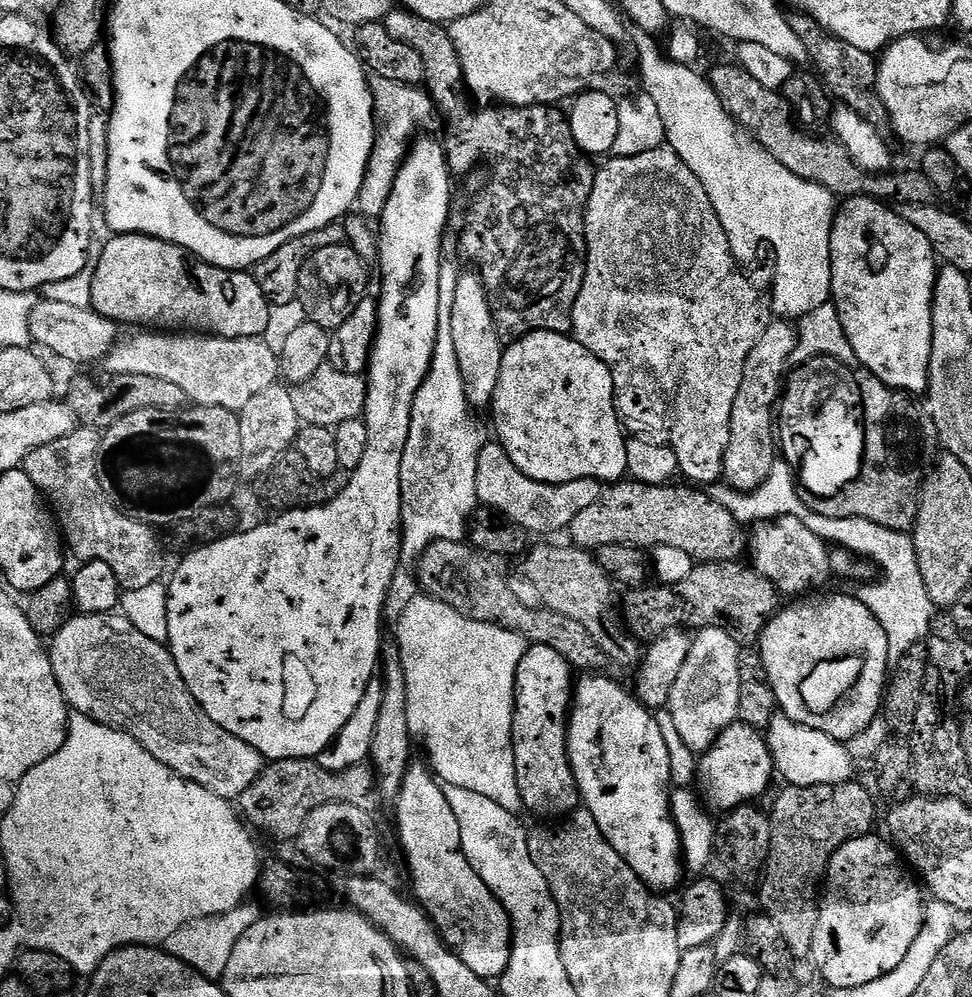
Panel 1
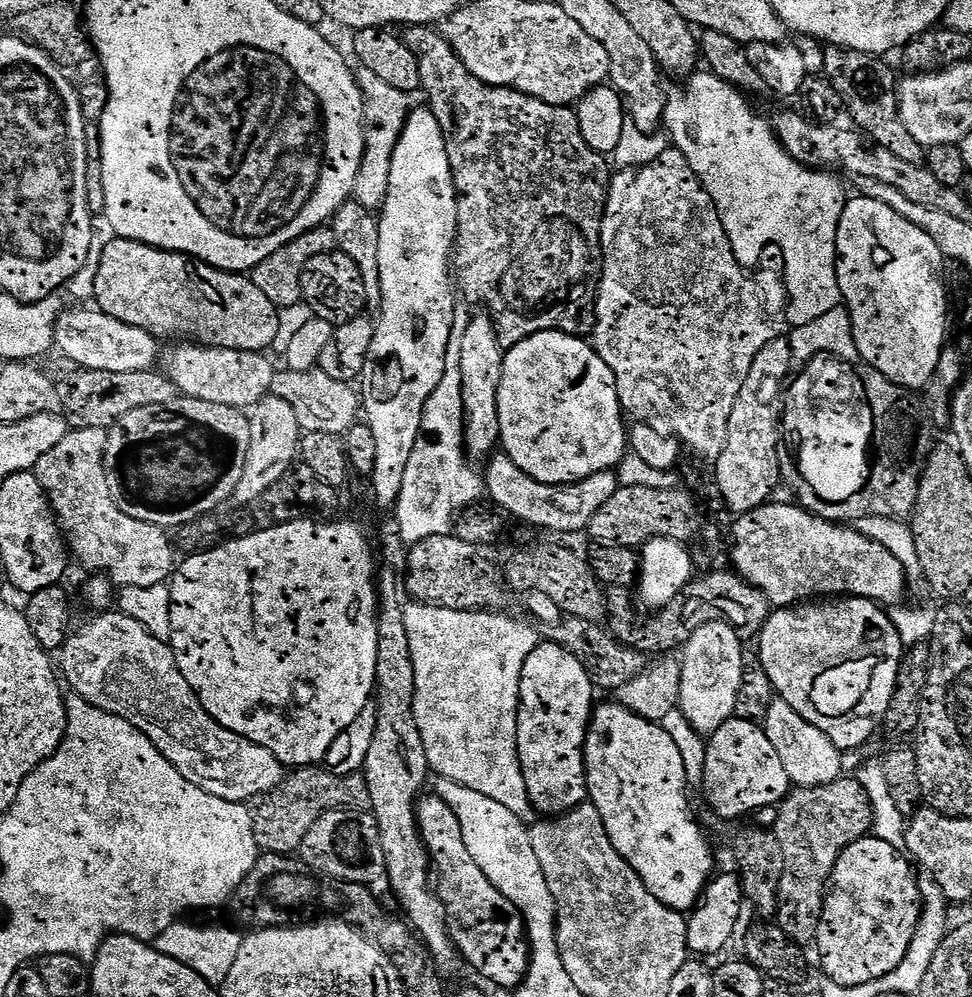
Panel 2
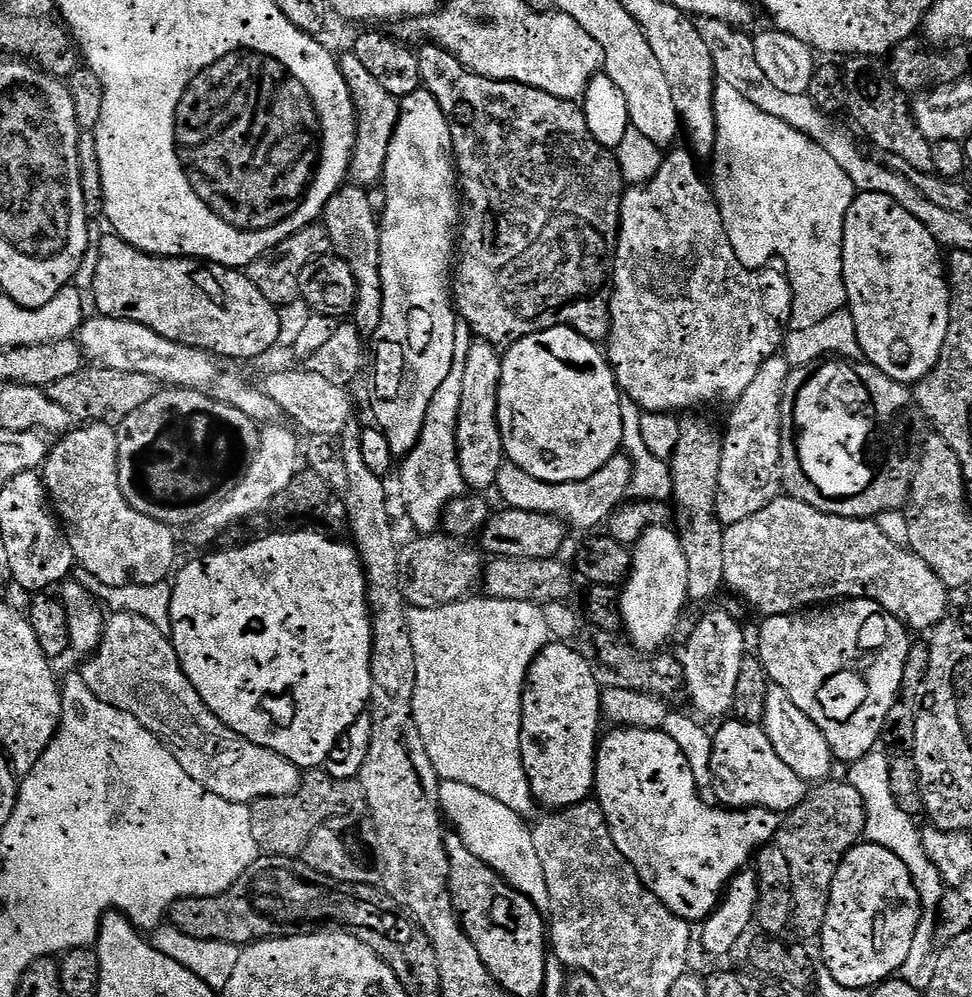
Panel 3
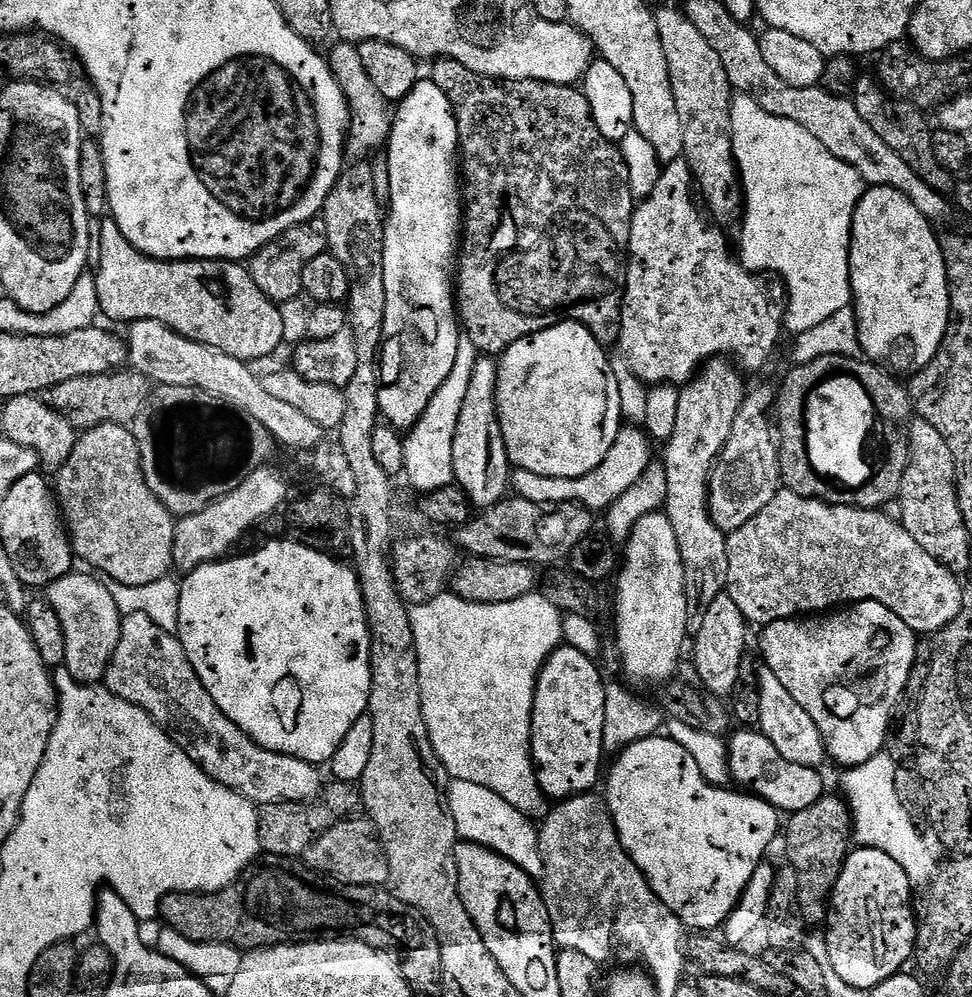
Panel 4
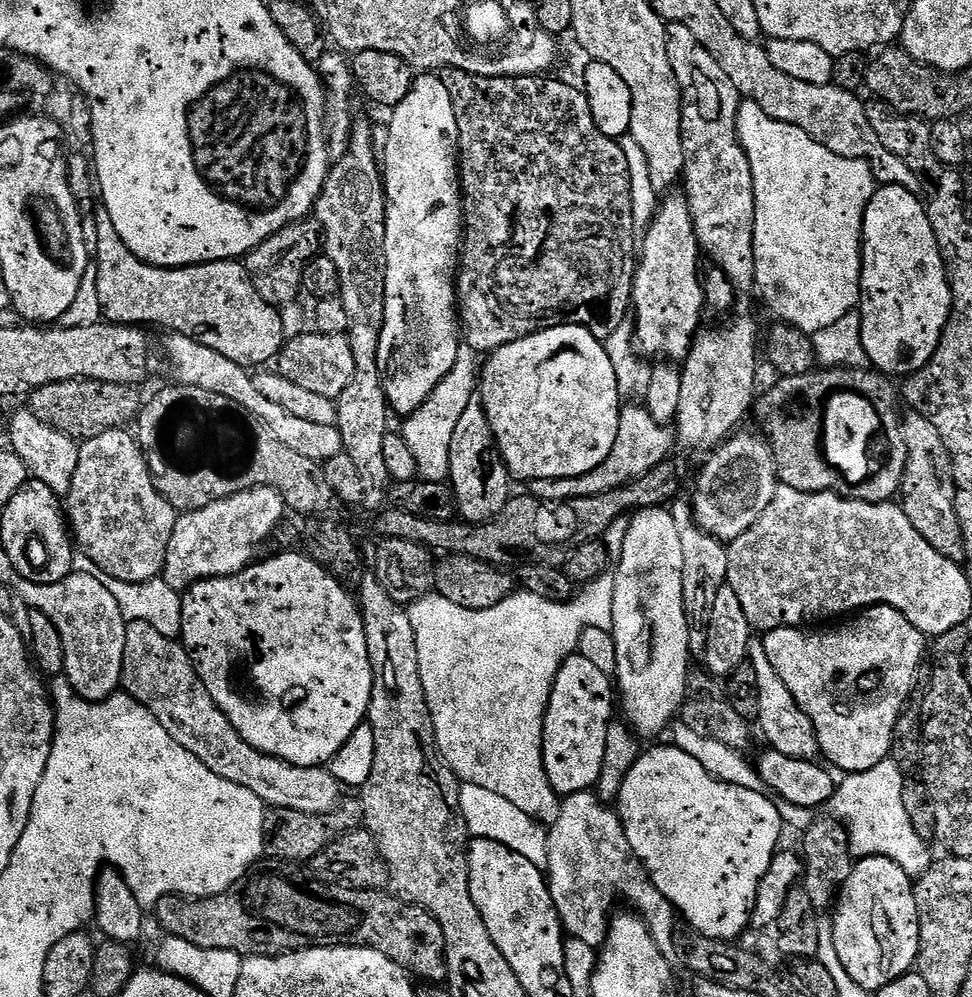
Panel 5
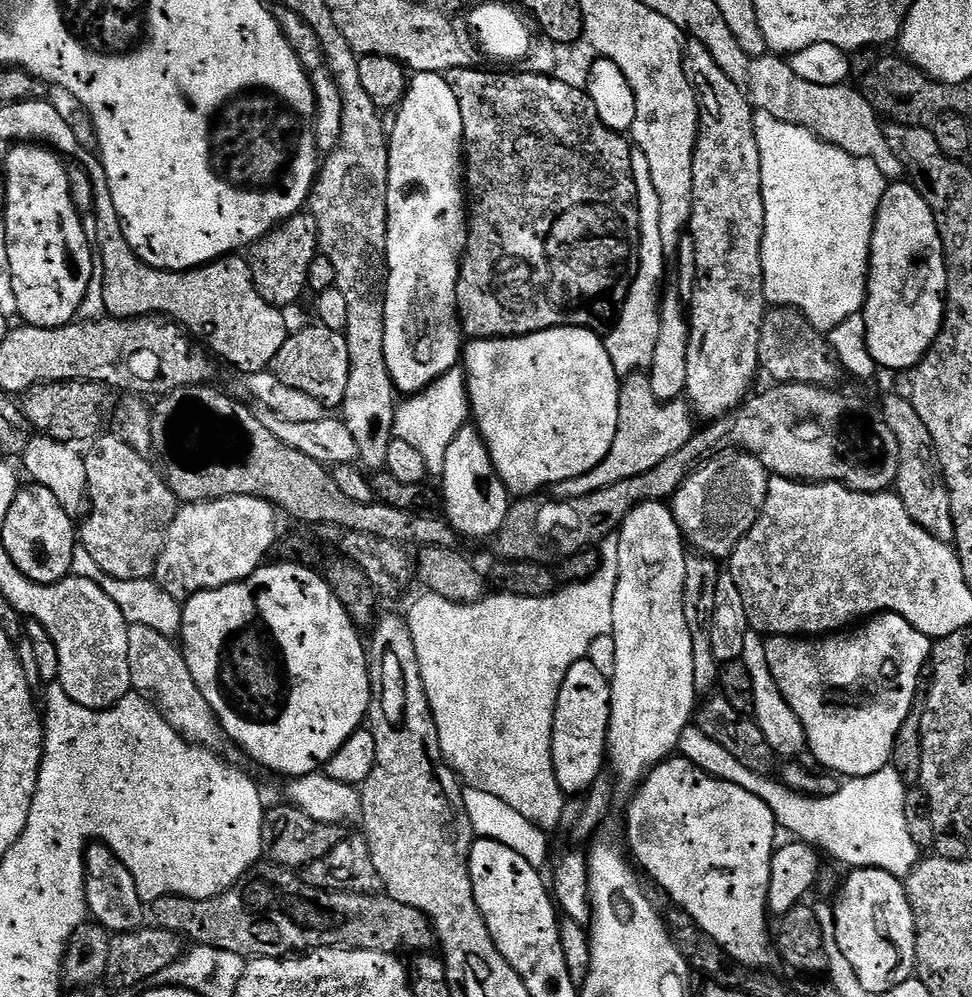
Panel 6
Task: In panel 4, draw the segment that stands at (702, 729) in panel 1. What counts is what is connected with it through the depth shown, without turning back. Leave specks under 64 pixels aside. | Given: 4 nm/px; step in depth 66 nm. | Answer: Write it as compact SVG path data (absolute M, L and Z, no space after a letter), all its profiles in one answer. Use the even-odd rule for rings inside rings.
M726 594L714 598L702 618L702 630L694 636L696 642L696 676L701 680L703 691L711 692L719 698L731 697L734 682L738 682L738 670L746 659L744 643L748 640L750 625L745 620L742 610L734 606L734 598Z

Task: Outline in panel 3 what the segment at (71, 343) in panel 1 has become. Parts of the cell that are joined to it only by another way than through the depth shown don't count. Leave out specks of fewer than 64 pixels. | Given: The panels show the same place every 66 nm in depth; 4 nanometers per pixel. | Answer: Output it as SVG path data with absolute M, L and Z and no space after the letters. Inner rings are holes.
M99 314L85 319L78 331L78 343L85 355L97 365L110 370L126 370L130 374L150 374L161 385L178 388L193 388L206 392L215 400L234 406L234 410L242 410L257 425L267 426L281 419L280 407L265 394L263 387L251 388L240 376L232 372L220 372L215 359L202 348L187 348L173 340L162 338L162 334L154 334L146 326L129 320L115 320Z

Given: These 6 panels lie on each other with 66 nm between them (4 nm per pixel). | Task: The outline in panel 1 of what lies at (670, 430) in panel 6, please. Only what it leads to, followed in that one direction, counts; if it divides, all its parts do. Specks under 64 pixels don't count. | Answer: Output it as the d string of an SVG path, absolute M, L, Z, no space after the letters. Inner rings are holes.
M499 442L484 445L478 458L477 501L485 509L511 520L529 534L560 532L571 529L574 518L582 514L603 494L605 485L599 480L575 480L565 484L543 484L518 470Z

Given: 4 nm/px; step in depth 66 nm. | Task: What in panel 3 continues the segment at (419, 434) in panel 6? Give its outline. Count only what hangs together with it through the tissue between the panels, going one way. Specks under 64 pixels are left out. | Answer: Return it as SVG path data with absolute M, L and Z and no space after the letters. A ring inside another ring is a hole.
M457 346L454 350L454 362L450 366L450 374L446 374L446 382L438 386L434 398L430 398L430 410L426 410L426 422L422 426L422 434L407 456L403 457L404 469L400 472L400 492L404 495L404 508L408 511L408 520L420 534L432 534L441 527L444 507L454 498L465 495L466 485L462 478L462 470L456 457L456 427L458 426L458 406L462 403L462 373L466 367L467 347Z

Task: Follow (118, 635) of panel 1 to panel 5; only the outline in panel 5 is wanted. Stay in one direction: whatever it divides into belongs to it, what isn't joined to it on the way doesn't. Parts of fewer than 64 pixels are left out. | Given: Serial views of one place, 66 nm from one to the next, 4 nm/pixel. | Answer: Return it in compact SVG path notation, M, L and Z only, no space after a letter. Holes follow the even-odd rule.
M146 622L129 623L120 682L127 695L146 706L146 710L162 722L178 746L186 746L194 758L214 770L220 778L246 786L250 794L258 794L260 801L269 809L302 810L302 814L319 816L337 809L336 798L342 792L342 786L329 769L294 766L254 750L254 746L240 737L214 698L210 698L210 690L206 690L179 639L171 640L166 638L166 634L158 634L158 630L154 630L154 626L146 626Z

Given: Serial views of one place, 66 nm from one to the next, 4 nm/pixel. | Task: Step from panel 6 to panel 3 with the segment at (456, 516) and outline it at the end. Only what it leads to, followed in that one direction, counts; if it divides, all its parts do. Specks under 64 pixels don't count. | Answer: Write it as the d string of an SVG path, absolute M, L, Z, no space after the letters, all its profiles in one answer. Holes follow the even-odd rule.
M485 340L469 343L467 349L466 367L462 373L462 403L458 406L456 457L465 485L473 493L484 494L495 489L498 470L506 462L498 422L502 356L493 344L488 344Z

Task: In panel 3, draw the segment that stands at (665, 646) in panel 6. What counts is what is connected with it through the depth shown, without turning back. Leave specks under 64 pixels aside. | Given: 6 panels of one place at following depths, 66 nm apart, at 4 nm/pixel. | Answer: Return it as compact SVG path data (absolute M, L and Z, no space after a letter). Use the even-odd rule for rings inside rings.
M668 526L646 530L632 548L632 573L620 592L622 628L632 647L645 654L659 653L675 634L680 611L689 600L687 564L677 533Z

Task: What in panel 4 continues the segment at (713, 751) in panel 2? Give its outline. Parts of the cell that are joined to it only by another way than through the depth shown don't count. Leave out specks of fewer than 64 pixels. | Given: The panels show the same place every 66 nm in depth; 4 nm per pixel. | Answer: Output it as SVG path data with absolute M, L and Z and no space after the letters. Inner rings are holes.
M742 728L739 729L738 733L736 733L727 743L727 750L728 750L728 769L729 769L729 777L734 781L736 780L739 784L737 784L741 789L752 793L753 795L759 797L760 799L766 801L768 804L773 805L776 807L777 811L780 811L784 814L791 814L793 812L801 812L802 810L806 810L807 807L812 806L814 803L818 802L821 797L826 794L826 788L824 788L824 780L821 776L822 772L817 768L806 767L806 766L799 766L798 763L794 762L787 762L786 759L782 758L778 750L774 748L774 744L770 742L768 738L766 738L763 732L759 730L755 730L752 728Z

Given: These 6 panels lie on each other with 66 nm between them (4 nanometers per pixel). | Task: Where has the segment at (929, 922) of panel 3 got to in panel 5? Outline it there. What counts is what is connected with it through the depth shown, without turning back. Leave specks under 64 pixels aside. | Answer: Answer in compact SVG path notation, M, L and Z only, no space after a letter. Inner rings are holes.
M890 758L878 762L865 772L854 772L839 781L830 801L831 815L847 833L849 849L856 858L881 856L898 862L902 870L913 878L923 876L934 863L934 855L928 849L929 841L919 836L903 806L902 794L906 781L905 773Z

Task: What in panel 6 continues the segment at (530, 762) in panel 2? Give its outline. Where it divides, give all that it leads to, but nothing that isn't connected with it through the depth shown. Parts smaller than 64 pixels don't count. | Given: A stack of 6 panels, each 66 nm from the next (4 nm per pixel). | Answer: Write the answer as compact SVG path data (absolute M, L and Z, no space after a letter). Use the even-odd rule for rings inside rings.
M587 658L574 662L558 694L552 731L554 774L558 778L558 786L566 794L587 793L595 779L605 771L611 709L610 680Z

